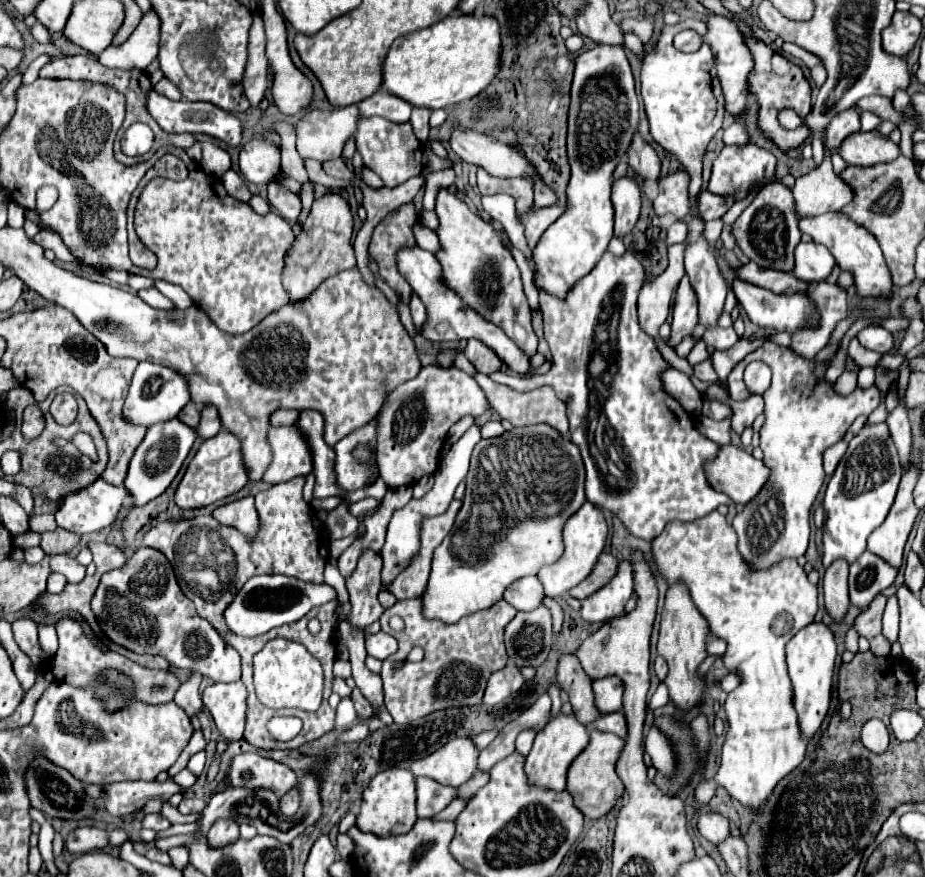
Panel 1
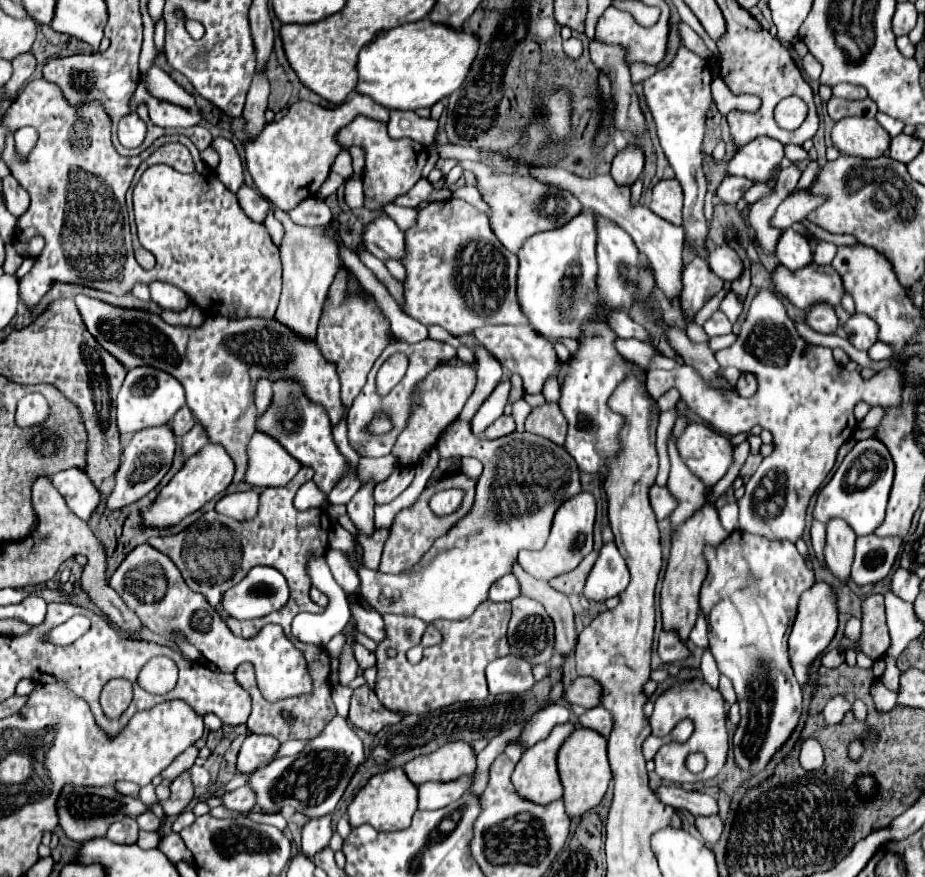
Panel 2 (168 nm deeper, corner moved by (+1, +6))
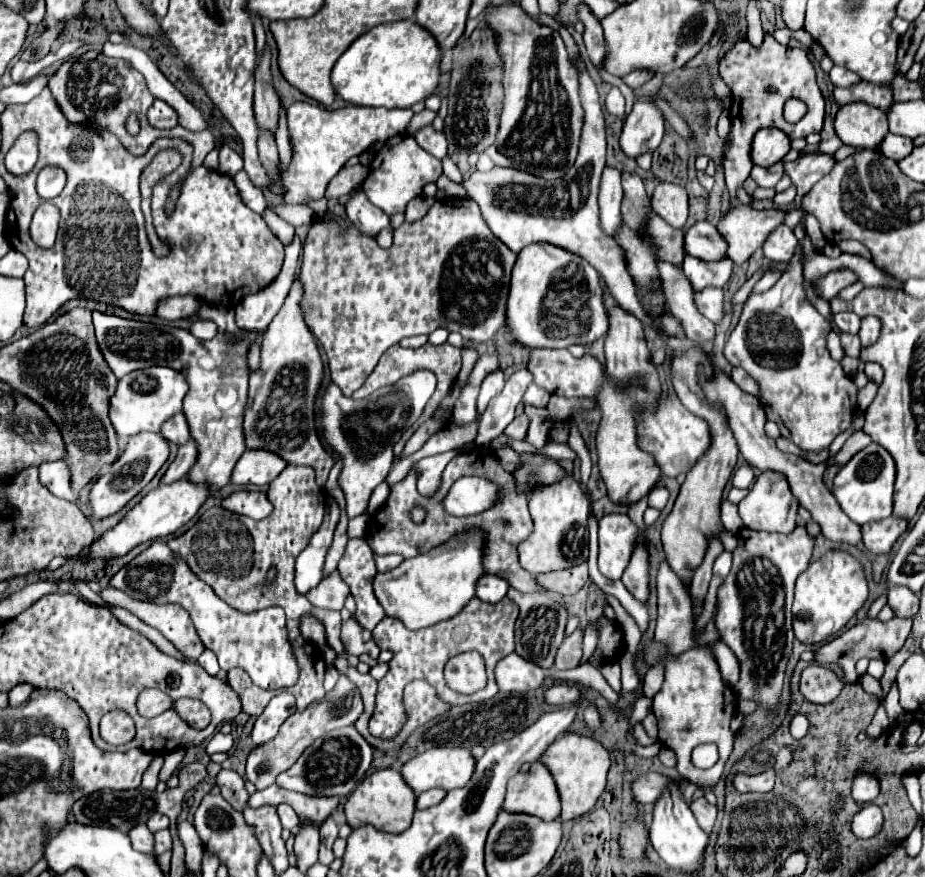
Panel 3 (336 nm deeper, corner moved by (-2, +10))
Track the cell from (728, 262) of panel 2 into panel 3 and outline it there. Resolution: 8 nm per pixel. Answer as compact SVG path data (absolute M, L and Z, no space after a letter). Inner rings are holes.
M697 221L685 237L685 251L703 261L721 261L727 253L727 243L717 229L707 221Z

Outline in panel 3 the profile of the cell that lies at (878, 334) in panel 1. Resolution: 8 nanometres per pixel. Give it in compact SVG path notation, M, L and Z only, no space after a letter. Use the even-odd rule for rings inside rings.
M865 317L861 321L861 331L859 331L859 339L861 339L861 345L867 347L867 345L873 345L881 335L881 321L877 317Z

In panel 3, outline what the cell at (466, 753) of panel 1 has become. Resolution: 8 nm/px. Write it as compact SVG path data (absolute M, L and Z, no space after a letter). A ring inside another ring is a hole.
M435 747L401 767L405 783L415 795L433 787L451 791L465 787L475 769L475 759L465 747Z

